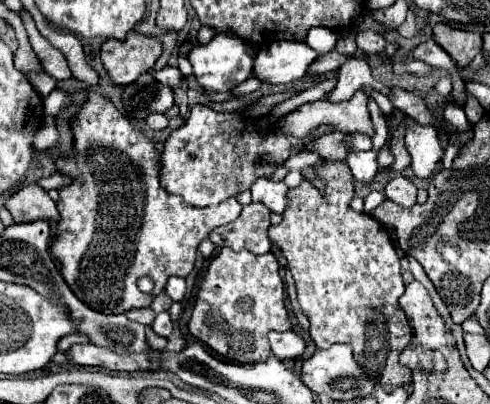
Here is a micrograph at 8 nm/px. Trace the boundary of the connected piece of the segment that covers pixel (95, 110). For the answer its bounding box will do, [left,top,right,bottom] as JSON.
[53,95,239,313]

